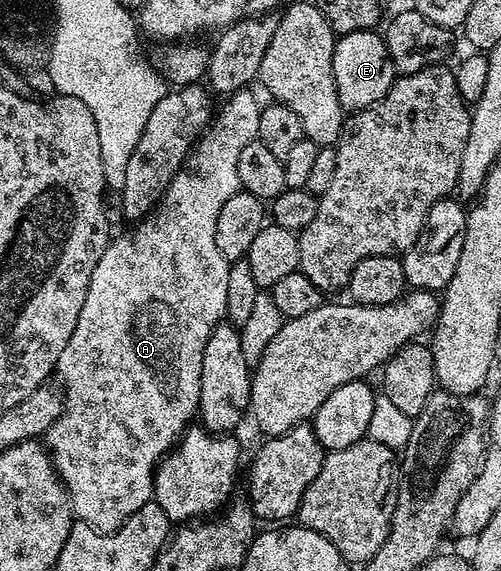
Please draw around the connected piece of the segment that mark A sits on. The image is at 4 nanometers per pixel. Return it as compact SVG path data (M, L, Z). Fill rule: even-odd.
M250 87L240 88L226 97L227 105L220 112L218 109L207 131L192 148L191 155L183 161L182 170L173 178L173 182L169 182L165 194L155 205L155 210L138 221L132 227L135 228L132 232L127 232L124 236L116 235L108 244L93 270L93 278L85 294L85 306L81 306L77 326L73 326L73 338L69 338L69 346L65 346L65 350L61 350L61 358L57 358L54 375L57 380L59 376L58 383L65 393L65 407L61 418L57 418L57 422L53 422L51 429L46 432L45 444L53 457L55 472L63 481L67 496L71 499L74 519L88 524L94 532L116 532L132 514L141 510L141 506L152 503L156 466L179 443L180 436L196 419L201 394L201 358L205 358L205 342L209 342L209 334L213 334L213 330L227 314L226 295L231 264L223 257L221 250L217 250L217 214L221 214L221 206L225 206L225 202L229 202L229 198L233 198L233 194L240 191L237 161L241 158L241 150L245 150L249 142L259 138L261 100L251 91Z

